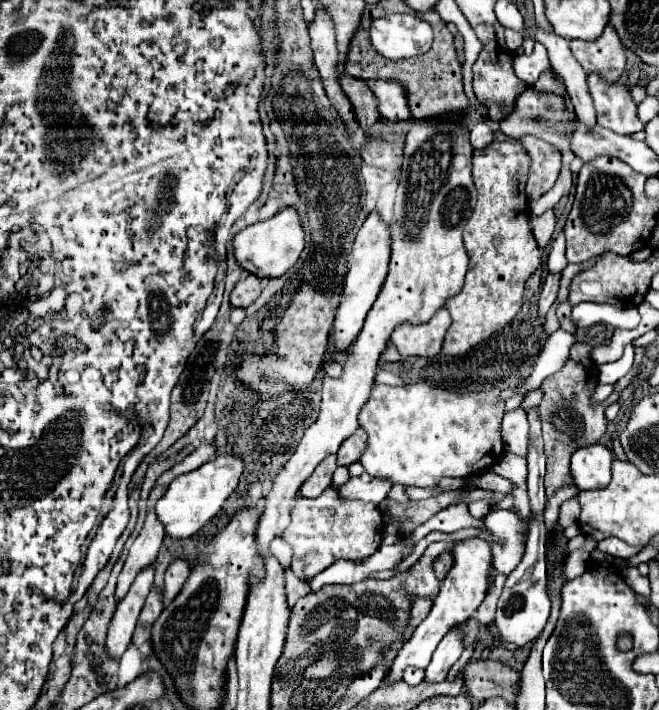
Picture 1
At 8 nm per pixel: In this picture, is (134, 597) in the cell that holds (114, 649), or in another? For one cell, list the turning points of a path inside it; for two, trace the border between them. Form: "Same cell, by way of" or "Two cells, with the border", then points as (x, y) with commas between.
Same cell, by way of (125, 611)

